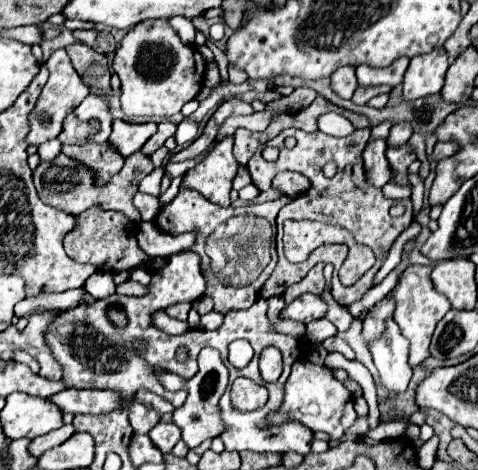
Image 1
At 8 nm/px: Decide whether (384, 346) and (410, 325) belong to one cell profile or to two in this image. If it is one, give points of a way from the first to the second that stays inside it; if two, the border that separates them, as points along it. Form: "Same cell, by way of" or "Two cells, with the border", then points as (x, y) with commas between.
Two cells, with the border (394, 316), (396, 322), (398, 323), (398, 326), (400, 327), (401, 333), (410, 341), (409, 365), (413, 367)

